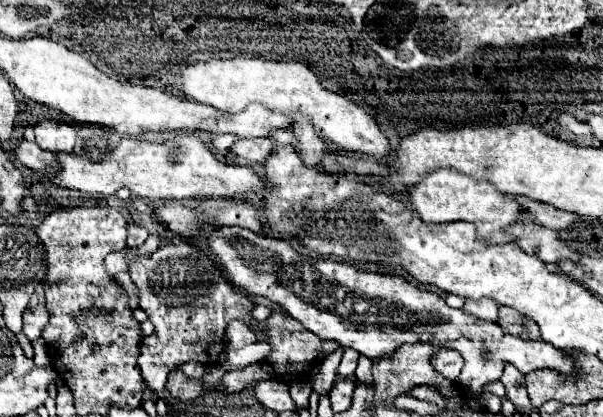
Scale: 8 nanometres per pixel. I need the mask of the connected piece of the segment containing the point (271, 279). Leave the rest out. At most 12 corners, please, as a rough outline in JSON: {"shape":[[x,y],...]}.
{"shape":[[217,228],[235,288],[369,360],[403,344],[463,356],[481,394],[505,364],[571,374],[555,346],[505,334],[401,276]]}

